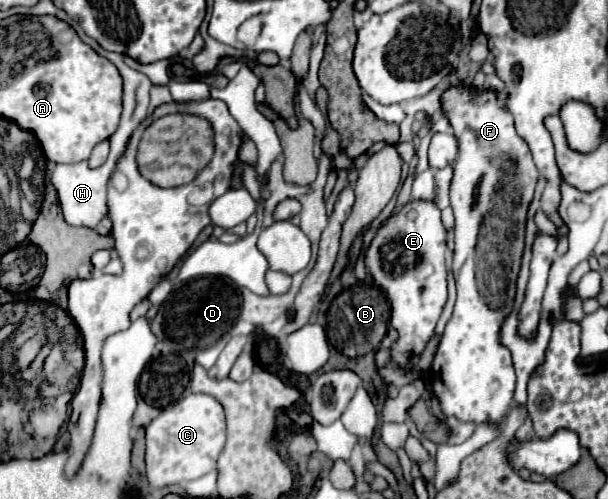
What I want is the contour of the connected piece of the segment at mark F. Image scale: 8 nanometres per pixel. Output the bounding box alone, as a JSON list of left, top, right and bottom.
[430,84,540,424]

